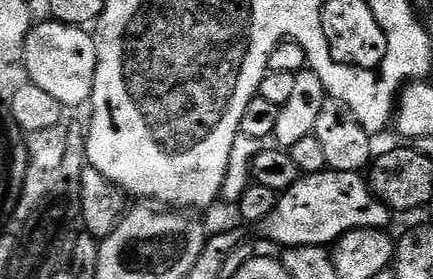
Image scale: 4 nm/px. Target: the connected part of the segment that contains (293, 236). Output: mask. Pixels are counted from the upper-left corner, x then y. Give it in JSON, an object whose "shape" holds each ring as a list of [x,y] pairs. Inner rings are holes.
{"shape":[[[328,170],[310,176],[302,175],[286,192],[280,193],[275,210],[259,225],[262,232],[273,244],[281,244],[282,249],[299,246],[329,246],[341,239],[347,232],[357,228],[388,229],[391,209],[377,199],[370,190],[366,177],[360,172],[330,172]]]}

